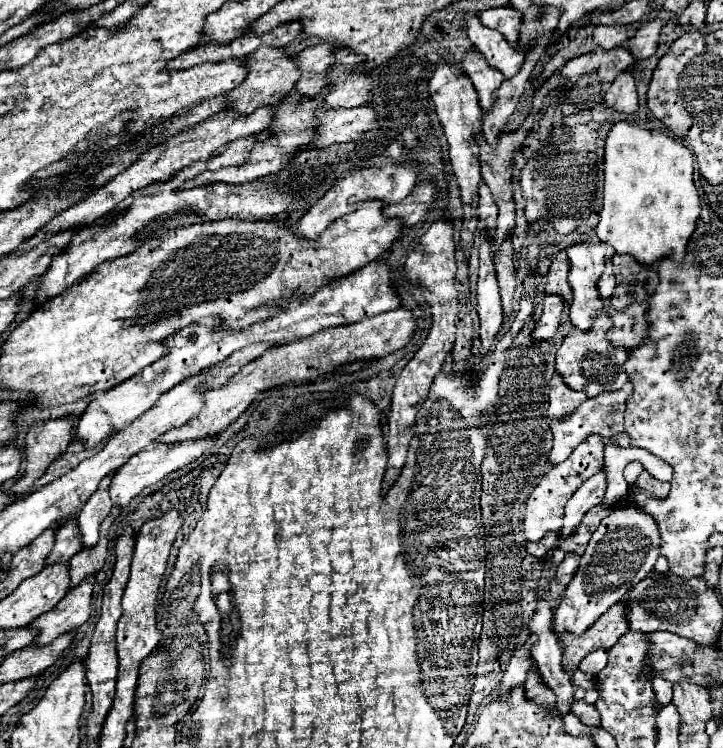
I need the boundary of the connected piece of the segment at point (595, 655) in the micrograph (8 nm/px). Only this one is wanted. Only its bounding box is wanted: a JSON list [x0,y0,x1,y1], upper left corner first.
[579,650,607,674]

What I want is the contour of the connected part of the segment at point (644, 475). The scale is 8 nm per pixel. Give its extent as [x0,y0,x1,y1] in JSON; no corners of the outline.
[635,472,669,498]

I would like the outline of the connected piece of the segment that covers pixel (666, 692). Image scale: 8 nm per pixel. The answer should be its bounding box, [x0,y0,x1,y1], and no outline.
[653,674,673,706]

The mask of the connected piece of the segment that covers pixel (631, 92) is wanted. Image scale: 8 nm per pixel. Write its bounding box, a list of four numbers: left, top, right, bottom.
[605,70,637,114]

